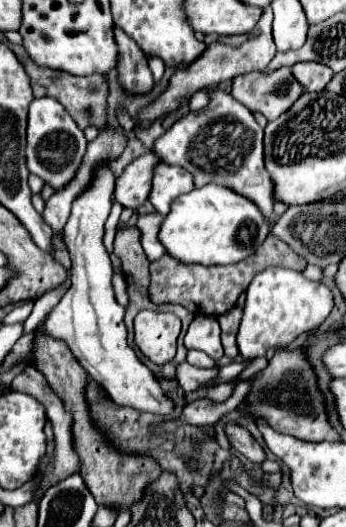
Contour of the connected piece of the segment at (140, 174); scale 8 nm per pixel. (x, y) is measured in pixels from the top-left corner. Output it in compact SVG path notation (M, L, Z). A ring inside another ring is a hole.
M145 153L129 163L115 181L115 201L137 211L147 201L147 191L151 191L151 167L155 163L159 163L159 159L155 159L151 153Z

